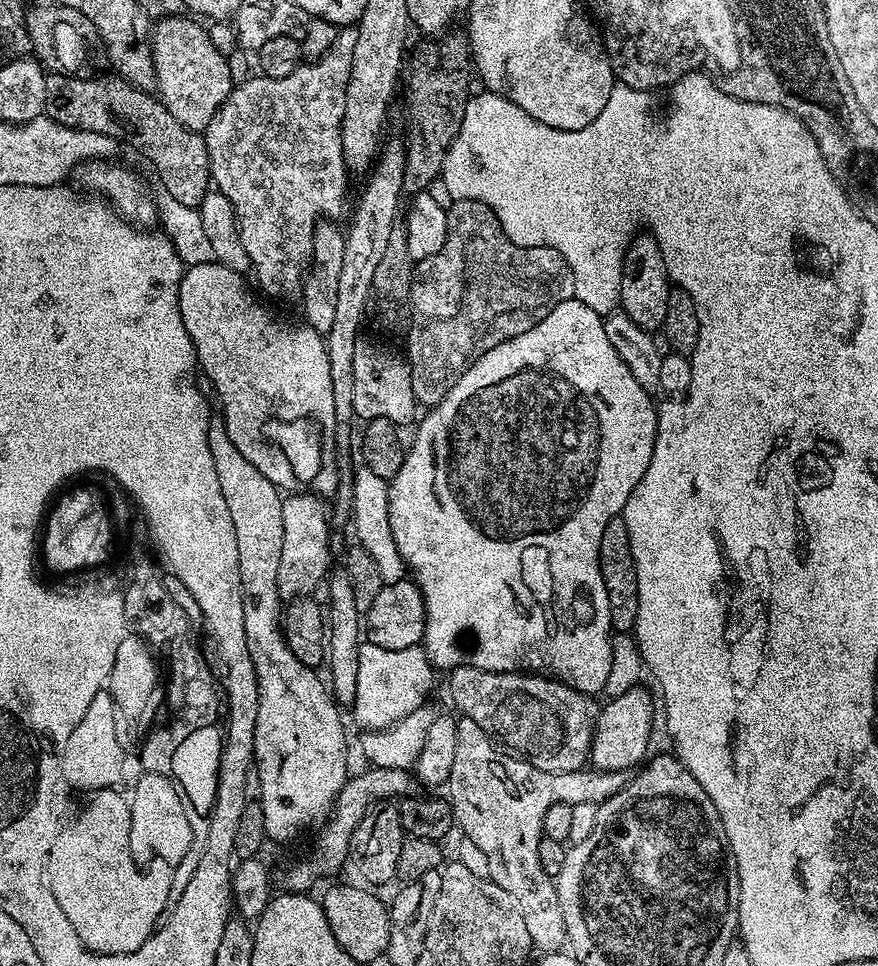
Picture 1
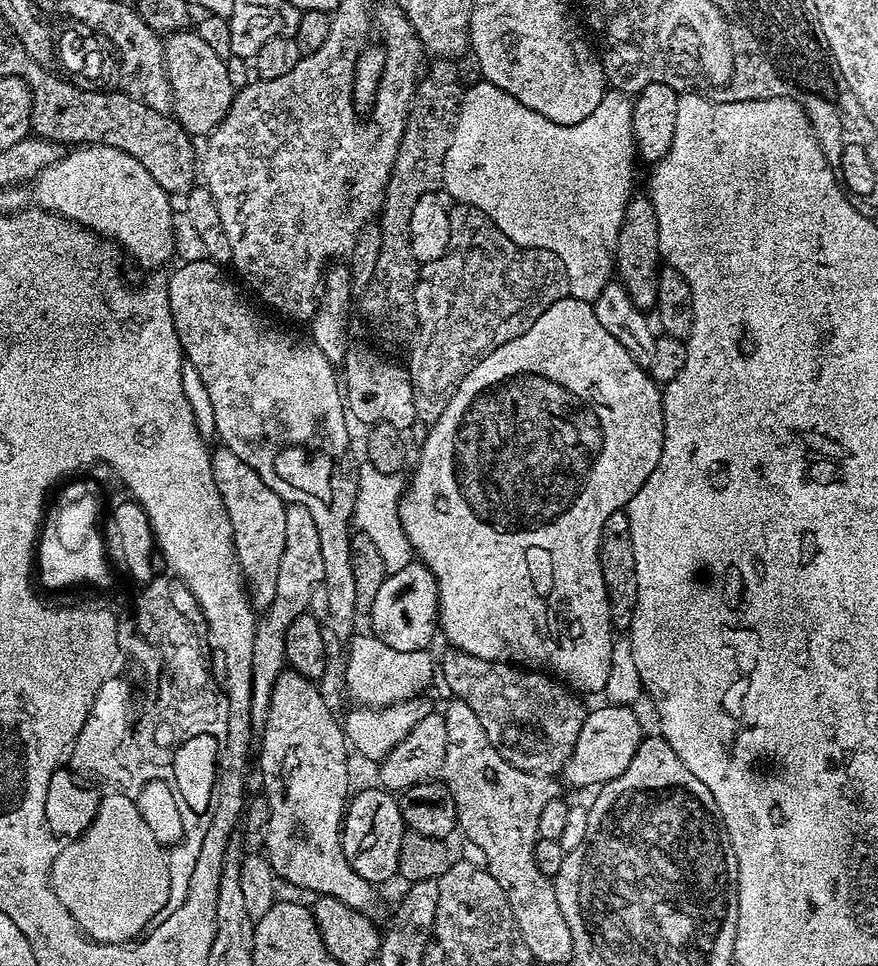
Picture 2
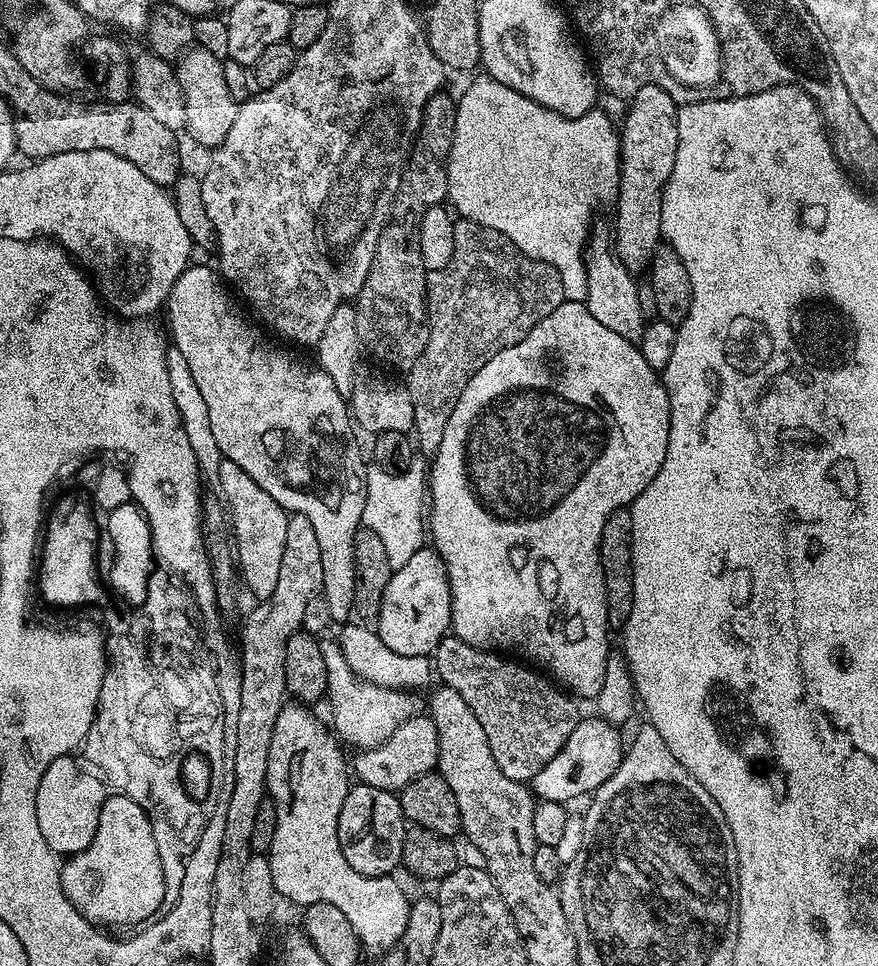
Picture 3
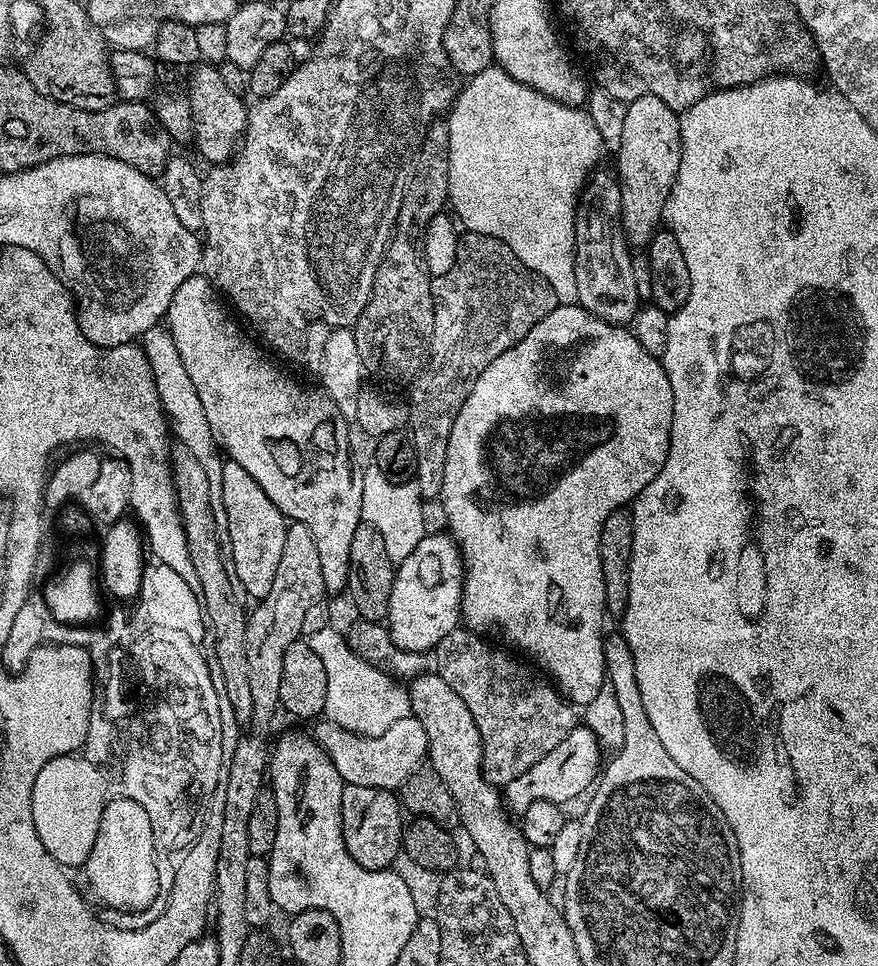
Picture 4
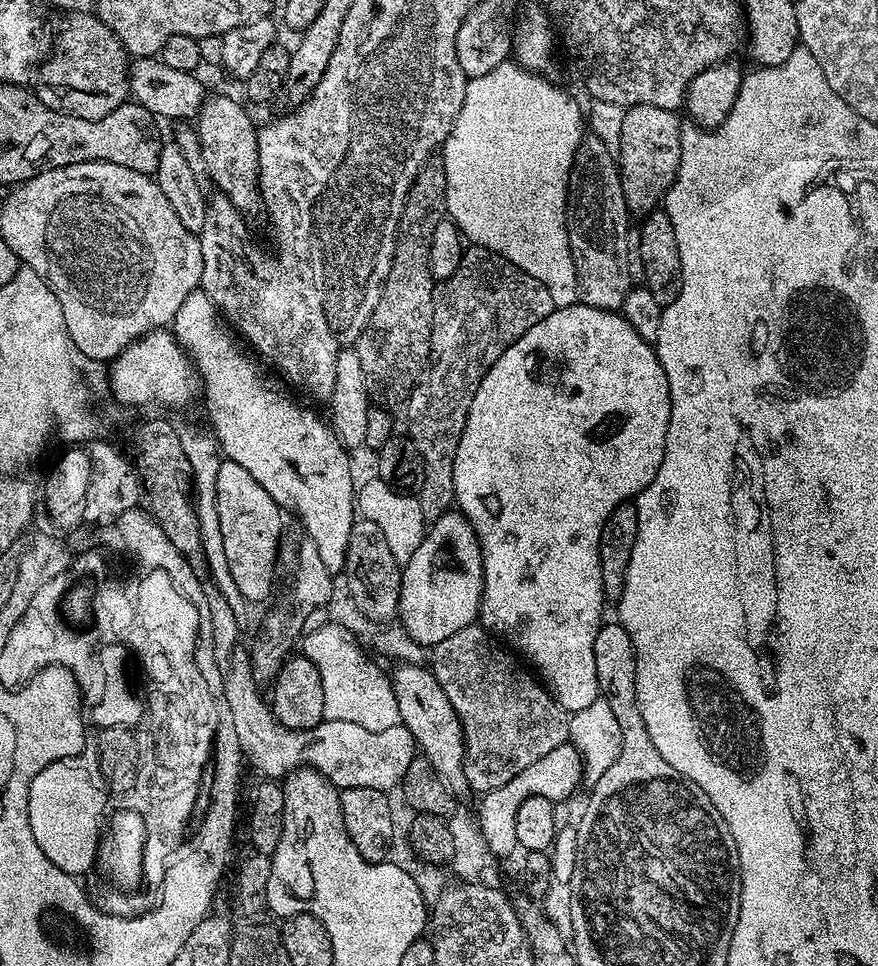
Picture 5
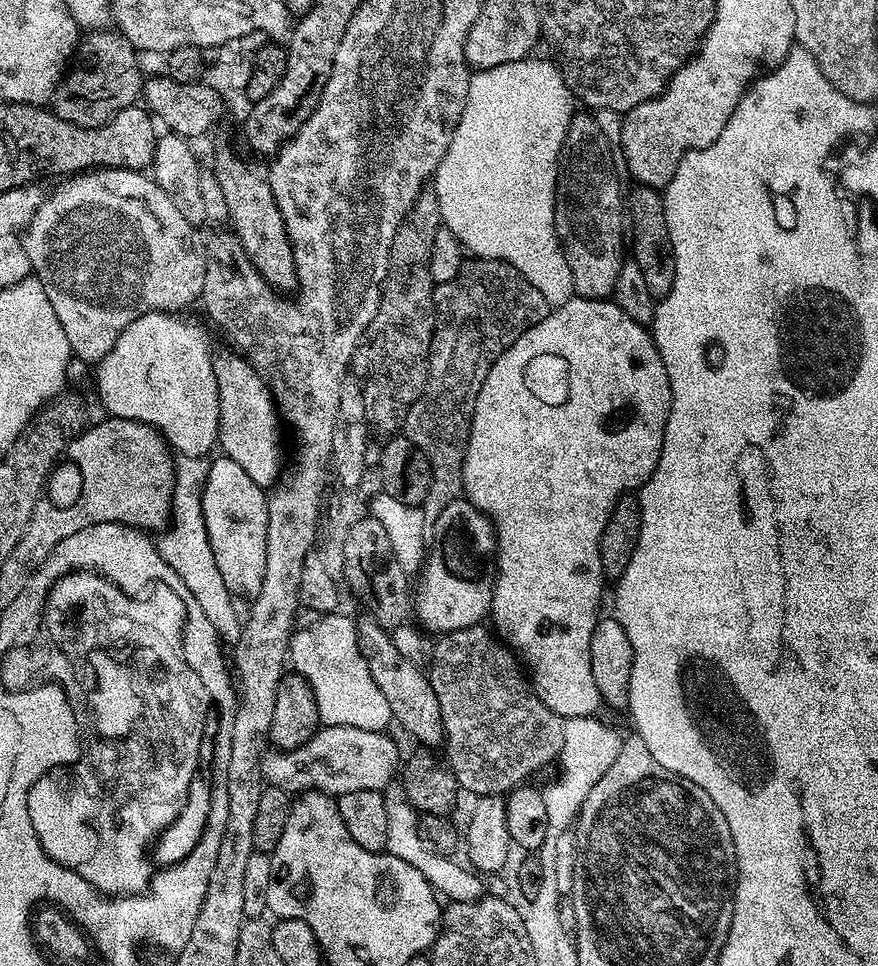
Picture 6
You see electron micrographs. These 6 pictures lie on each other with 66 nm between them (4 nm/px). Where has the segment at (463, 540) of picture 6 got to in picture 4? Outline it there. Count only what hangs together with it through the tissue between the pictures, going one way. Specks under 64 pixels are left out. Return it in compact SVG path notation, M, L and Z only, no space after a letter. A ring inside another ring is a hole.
M436 532L433 536L432 533L426 534L422 542L418 542L414 554L396 565L394 590L390 590L386 634L399 648L407 652L431 653L436 644L456 629L462 620L460 603L464 593L464 560L460 557L460 547L456 545L456 541L451 535L441 532Z

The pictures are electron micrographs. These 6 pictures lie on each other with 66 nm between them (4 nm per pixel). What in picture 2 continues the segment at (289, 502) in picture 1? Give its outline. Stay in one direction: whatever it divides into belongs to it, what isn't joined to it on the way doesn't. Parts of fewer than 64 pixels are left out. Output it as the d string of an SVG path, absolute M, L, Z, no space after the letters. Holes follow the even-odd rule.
M289 504L286 507L286 550L282 550L282 566L278 566L278 590L274 590L274 602L263 609L256 621L254 634L254 662L252 663L252 697L250 716L252 723L262 726L270 710L270 698L274 694L274 682L278 682L281 672L285 671L286 630L290 622L308 611L310 594L323 584L322 542L318 539L318 526L306 506Z

